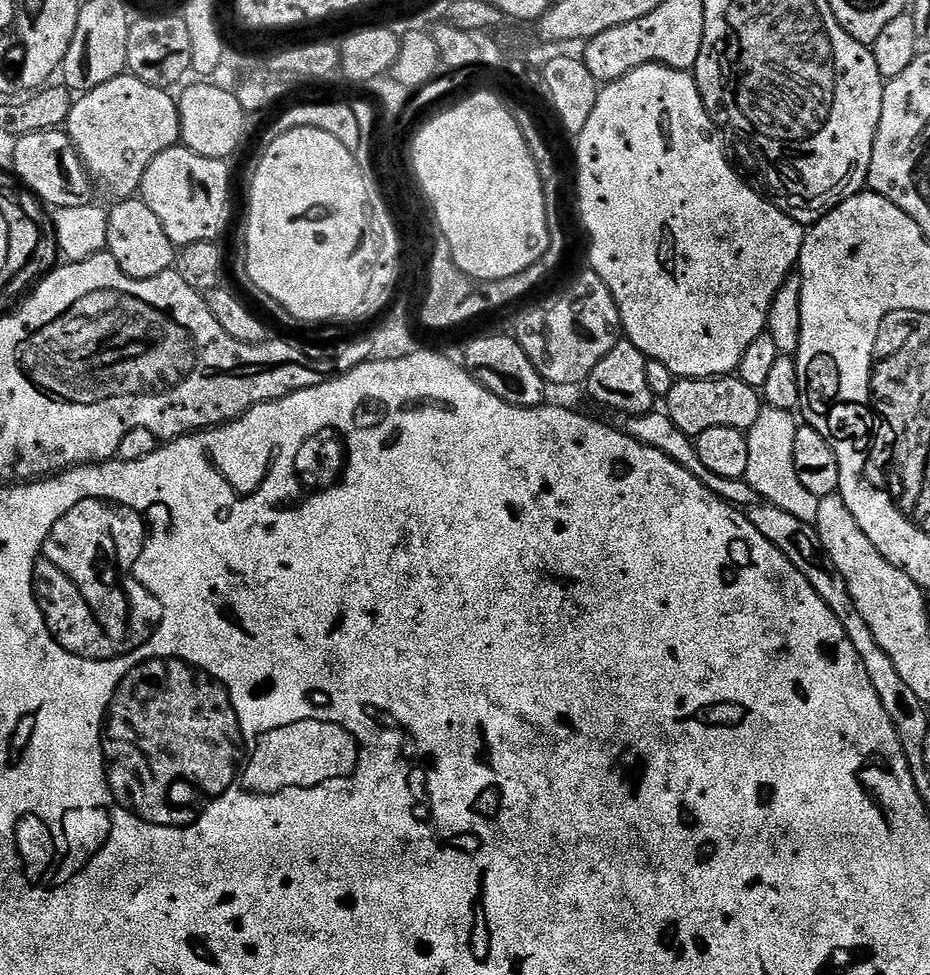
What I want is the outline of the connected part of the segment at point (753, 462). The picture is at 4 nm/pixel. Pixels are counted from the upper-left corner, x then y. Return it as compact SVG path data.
M765 407L761 411L758 422L754 422L754 426L746 433L750 459L744 479L761 501L786 510L786 514L794 514L794 518L802 518L802 522L815 524L820 497L810 494L810 490L802 486L798 470L794 470L794 434L798 427L798 420L795 419L797 417L786 410Z

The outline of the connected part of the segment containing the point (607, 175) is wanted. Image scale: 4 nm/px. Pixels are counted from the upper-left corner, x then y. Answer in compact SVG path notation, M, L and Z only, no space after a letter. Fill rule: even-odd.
M647 64L612 84L601 87L598 102L576 140L576 196L580 199L580 220L588 231L588 260L591 271L606 282L610 294L620 311L623 335L649 360L662 362L677 378L685 380L710 380L717 376L735 373L742 356L754 340L765 335L772 303L780 295L788 277L797 271L806 235L805 225L799 224L782 210L772 205L767 195L761 194L734 167L723 139L716 137L712 125L713 113L704 105L702 94L691 71L667 68L661 64Z

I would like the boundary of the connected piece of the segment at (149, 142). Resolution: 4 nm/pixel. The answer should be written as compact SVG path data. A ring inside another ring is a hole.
M125 74L73 99L66 125L68 137L78 150L80 161L88 167L88 175L99 187L101 184L112 198L126 200L135 197L146 174L146 166L150 166L162 150L170 150L181 143L180 106L177 97L172 95L171 91L150 86L136 76Z

